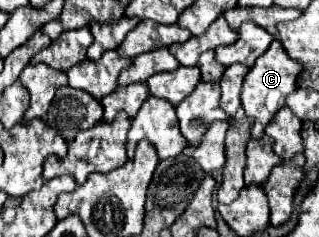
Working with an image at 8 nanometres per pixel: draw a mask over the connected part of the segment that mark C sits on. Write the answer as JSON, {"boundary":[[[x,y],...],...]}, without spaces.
{"boundary":[[[277,40],[269,46],[269,50],[263,56],[257,58],[255,66],[245,76],[243,92],[241,92],[243,110],[255,122],[253,128],[251,128],[253,138],[263,136],[267,122],[271,122],[271,118],[277,114],[277,104],[279,104],[279,108],[285,106],[285,96],[295,90],[295,80],[301,72],[303,72],[303,68],[299,68],[299,64],[295,64],[295,60],[291,60],[287,56],[287,52],[283,52],[283,46]]]}

